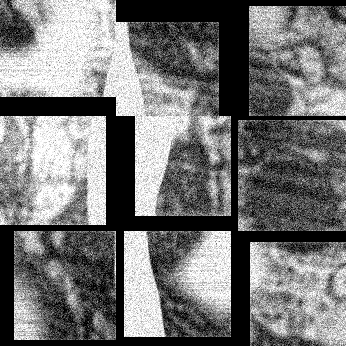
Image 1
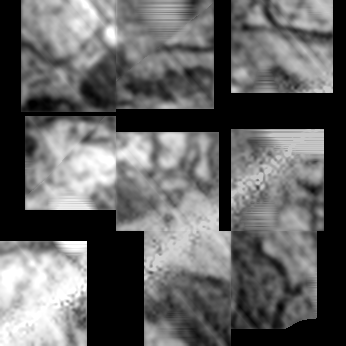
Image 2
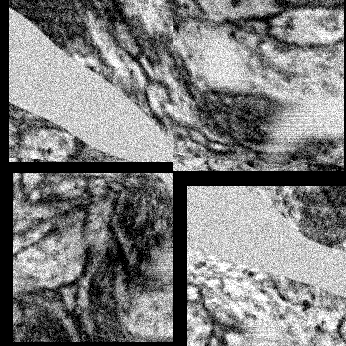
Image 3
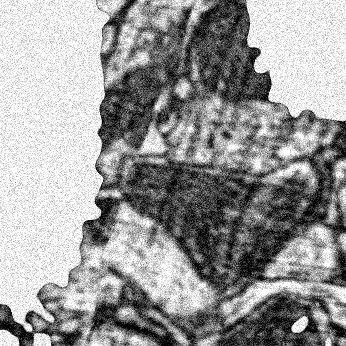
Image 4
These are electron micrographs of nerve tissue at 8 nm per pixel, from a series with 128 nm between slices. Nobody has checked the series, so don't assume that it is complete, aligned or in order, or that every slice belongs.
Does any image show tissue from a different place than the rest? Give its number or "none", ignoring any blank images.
2

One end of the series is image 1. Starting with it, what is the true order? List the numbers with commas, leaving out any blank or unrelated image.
1, 4, 3

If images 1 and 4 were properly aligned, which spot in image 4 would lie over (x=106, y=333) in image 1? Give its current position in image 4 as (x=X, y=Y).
(x=298, y=264)

